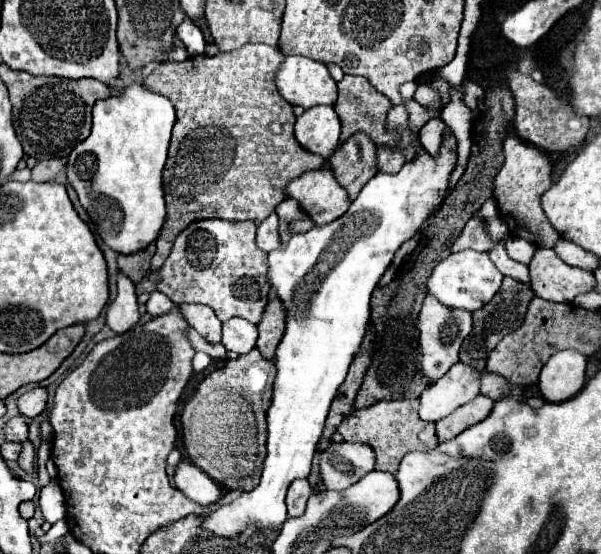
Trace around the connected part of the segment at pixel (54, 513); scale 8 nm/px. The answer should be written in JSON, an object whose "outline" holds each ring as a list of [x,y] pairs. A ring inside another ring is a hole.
{"outline":[[[51,479],[45,487],[41,487],[39,493],[39,507],[43,511],[43,517],[49,523],[57,523],[65,519],[65,499],[61,487]]]}

